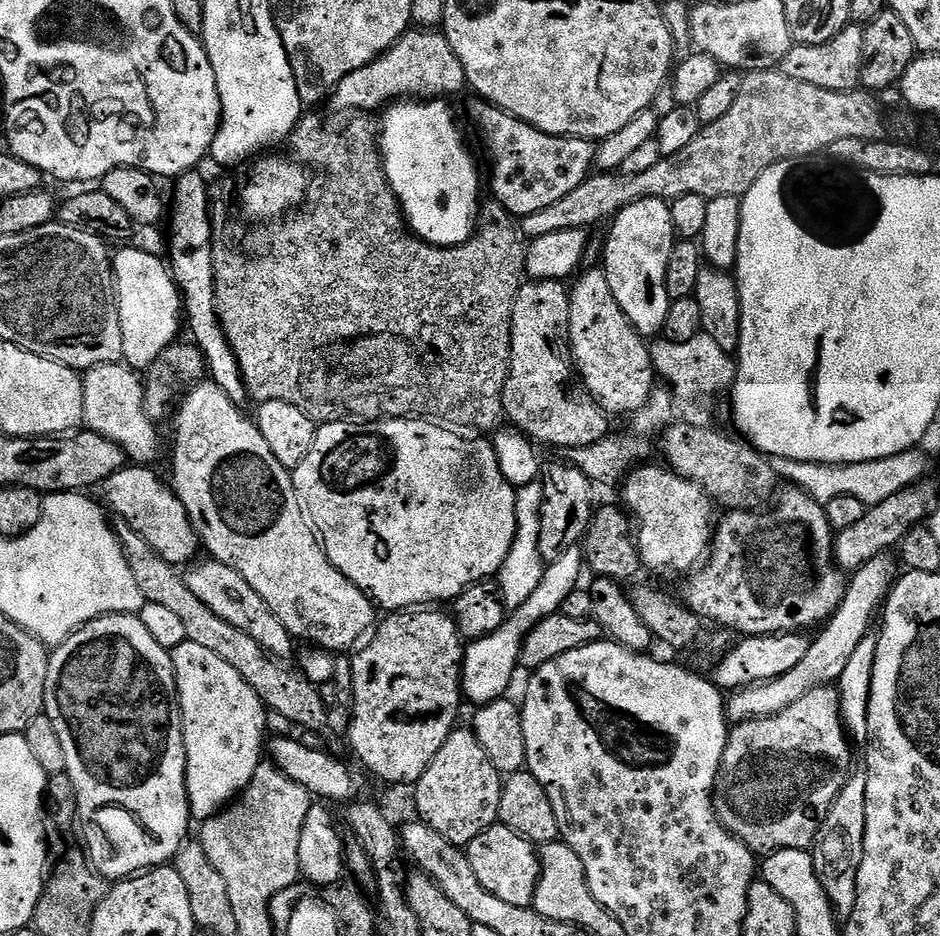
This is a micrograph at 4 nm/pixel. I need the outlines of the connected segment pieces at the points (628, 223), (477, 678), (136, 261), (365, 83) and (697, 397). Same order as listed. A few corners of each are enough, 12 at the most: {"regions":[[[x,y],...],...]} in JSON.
{"regions":[[[646,198],[611,221],[602,267],[626,318],[663,333],[669,201]],[[579,547],[545,567],[534,594],[494,634],[465,647],[460,687],[479,706],[518,673],[530,630],[571,598]],[[128,248],[114,260],[123,363],[148,368],[182,332],[167,263]],[[409,30],[330,104],[372,114],[452,98],[466,70],[443,31]],[[704,331],[650,345],[657,386],[634,421],[663,433],[701,424],[729,391],[737,361]]]}

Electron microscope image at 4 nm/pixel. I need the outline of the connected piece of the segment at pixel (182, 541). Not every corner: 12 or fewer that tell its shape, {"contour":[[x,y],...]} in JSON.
{"contour":[[148,466],[102,485],[166,563],[191,565],[202,541],[171,487]]}

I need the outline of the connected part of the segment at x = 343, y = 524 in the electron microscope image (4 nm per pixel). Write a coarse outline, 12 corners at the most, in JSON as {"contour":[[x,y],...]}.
{"contour":[[317,427],[292,472],[381,609],[454,602],[514,546],[491,439]]}

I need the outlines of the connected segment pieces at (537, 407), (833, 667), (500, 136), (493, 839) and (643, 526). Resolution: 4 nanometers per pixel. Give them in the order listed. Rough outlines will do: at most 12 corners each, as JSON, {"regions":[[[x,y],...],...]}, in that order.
{"regions":[[[520,285],[507,421],[541,445],[590,446],[609,417],[572,367],[570,288]],[[895,555],[851,573],[794,670],[733,691],[737,725],[835,685],[898,579]],[[483,98],[468,116],[491,195],[523,218],[593,175],[593,141],[539,132]],[[497,822],[466,845],[474,879],[532,908],[537,845]],[[667,466],[633,467],[623,507],[640,527],[640,563],[691,573],[709,496]]]}

